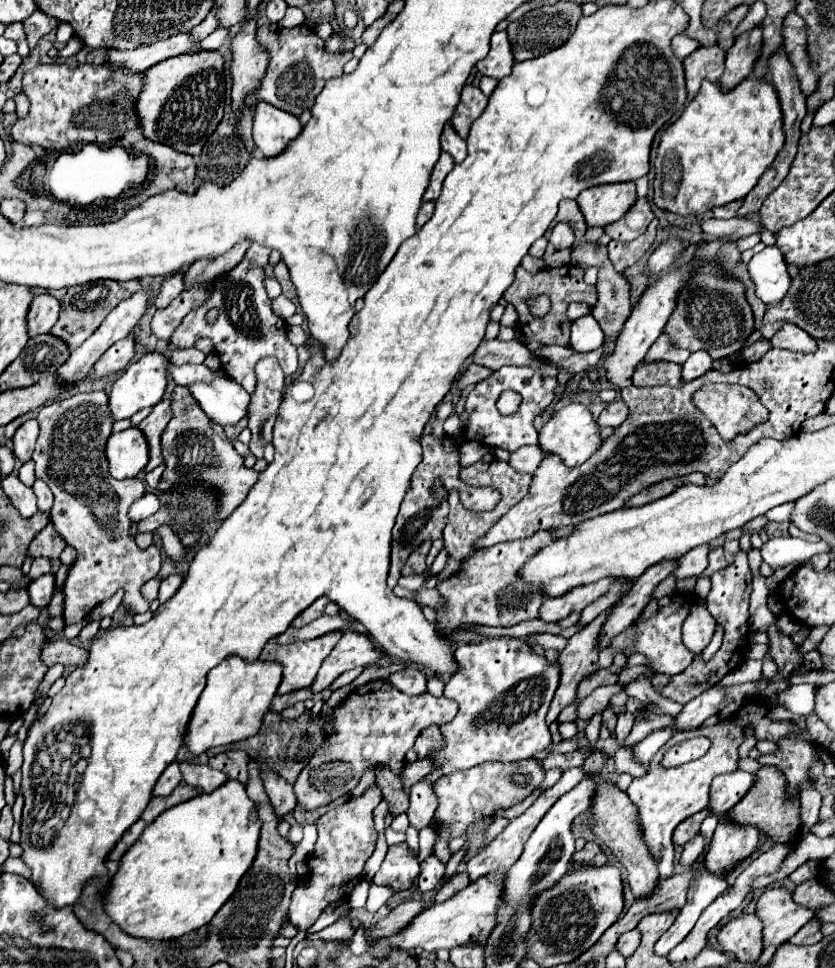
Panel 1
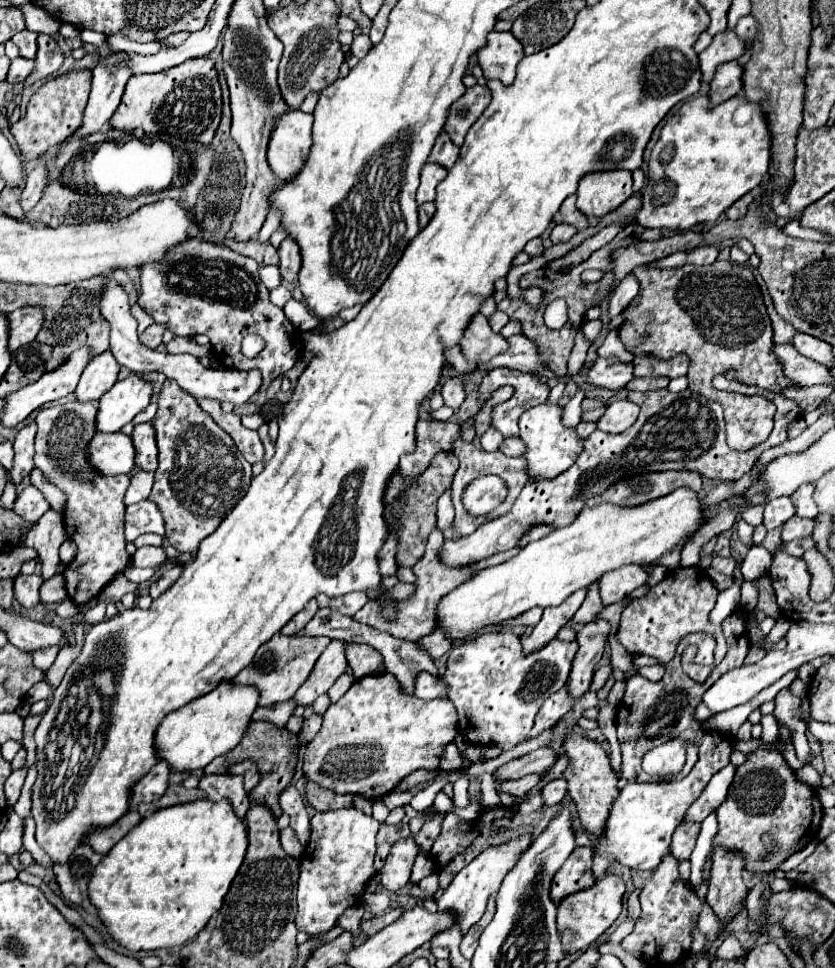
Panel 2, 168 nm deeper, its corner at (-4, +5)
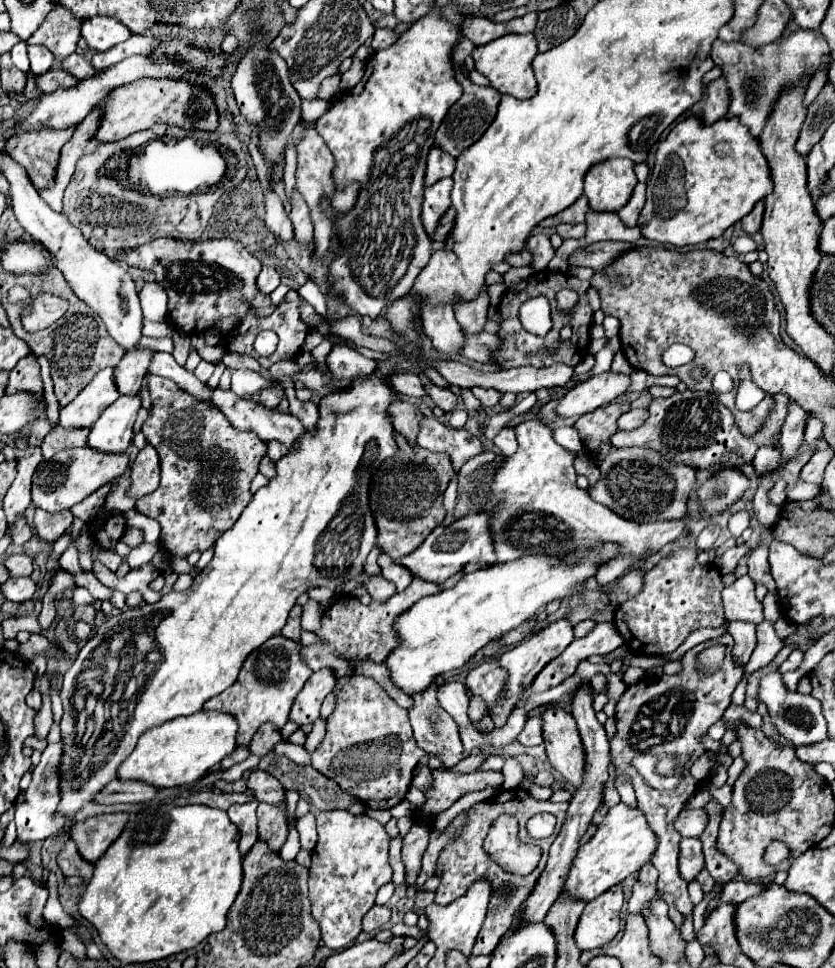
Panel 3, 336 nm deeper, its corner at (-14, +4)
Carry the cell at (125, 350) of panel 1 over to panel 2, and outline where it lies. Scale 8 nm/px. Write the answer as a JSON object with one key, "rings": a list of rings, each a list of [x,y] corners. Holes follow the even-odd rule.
{"rings":[[[110,351],[102,353],[100,357],[94,357],[86,365],[80,377],[80,383],[74,391],[76,401],[82,401],[82,403],[98,401],[118,381],[118,371],[120,371],[120,365],[116,365],[116,359],[112,357]]]}

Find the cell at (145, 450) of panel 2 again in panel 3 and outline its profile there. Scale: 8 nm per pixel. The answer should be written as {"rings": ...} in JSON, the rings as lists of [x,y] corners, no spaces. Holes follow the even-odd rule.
{"rings":[[[146,444],[134,464],[132,464],[132,488],[130,494],[134,498],[140,498],[144,494],[150,494],[158,488],[160,482],[160,458],[158,452],[154,450],[154,446]]]}

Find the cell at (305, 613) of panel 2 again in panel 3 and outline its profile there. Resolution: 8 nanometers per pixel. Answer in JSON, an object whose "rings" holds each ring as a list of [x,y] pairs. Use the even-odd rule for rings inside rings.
{"rings":[[[296,604],[292,610],[290,610],[290,618],[288,618],[288,622],[286,622],[286,626],[282,628],[282,634],[286,636],[286,638],[290,638],[290,640],[300,640],[300,630],[302,630],[302,626],[300,626],[300,616],[302,616],[302,606],[300,604]]]}

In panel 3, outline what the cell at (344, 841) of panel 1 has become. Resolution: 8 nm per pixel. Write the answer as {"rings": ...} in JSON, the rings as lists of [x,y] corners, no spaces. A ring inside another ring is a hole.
{"rings":[[[348,810],[320,812],[316,824],[318,844],[312,850],[308,880],[312,918],[320,924],[322,942],[332,950],[342,950],[362,932],[362,918],[374,906],[378,888],[392,882],[388,862],[390,836],[378,820],[366,814],[354,816]]]}

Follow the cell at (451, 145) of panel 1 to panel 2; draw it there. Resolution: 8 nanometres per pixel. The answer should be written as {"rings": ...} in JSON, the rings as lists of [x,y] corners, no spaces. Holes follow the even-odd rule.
{"rings":[[[440,133],[428,155],[428,163],[436,163],[436,165],[442,165],[444,169],[450,169],[458,159],[458,151],[460,149],[452,145],[450,137],[446,133]]]}

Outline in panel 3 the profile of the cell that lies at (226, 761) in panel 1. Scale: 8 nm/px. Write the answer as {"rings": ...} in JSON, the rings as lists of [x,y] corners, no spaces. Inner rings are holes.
{"rings":[[[254,770],[250,774],[248,788],[254,792],[254,796],[260,802],[268,802],[268,804],[278,804],[282,800],[282,796],[284,796],[282,784],[274,776],[270,776],[270,774],[262,772],[262,770]]]}

